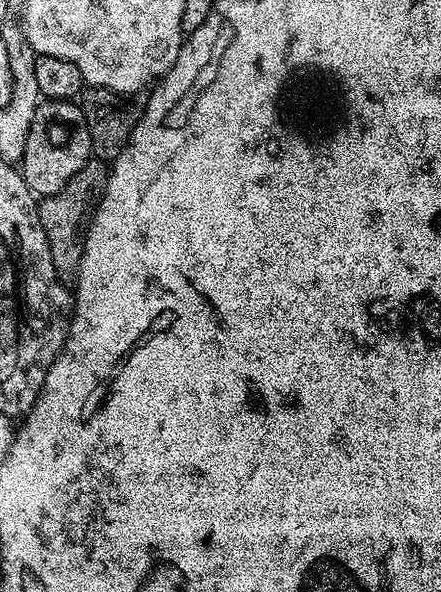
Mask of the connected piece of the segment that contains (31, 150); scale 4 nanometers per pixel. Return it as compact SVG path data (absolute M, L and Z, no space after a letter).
M43 99L32 118L32 130L28 130L28 142L20 161L20 171L30 191L41 198L64 190L72 174L76 174L76 170L90 159L88 122L81 107L69 100Z

